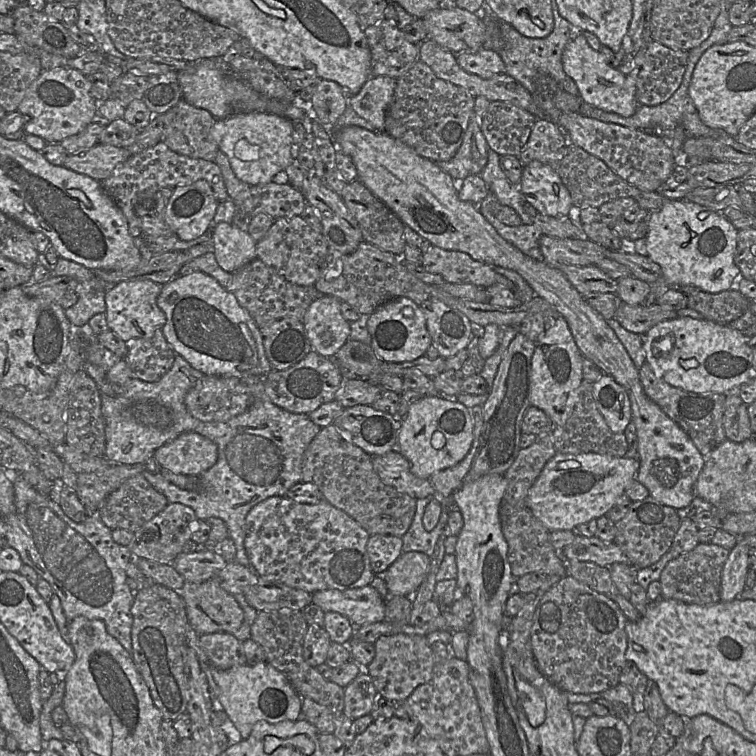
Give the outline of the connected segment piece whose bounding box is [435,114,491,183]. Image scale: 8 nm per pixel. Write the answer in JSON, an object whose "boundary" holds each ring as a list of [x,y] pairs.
{"boundary":[[[471,116],[463,142],[454,157],[448,161],[435,162],[457,183],[470,175],[480,175],[488,161],[491,149],[481,130],[482,120]]]}

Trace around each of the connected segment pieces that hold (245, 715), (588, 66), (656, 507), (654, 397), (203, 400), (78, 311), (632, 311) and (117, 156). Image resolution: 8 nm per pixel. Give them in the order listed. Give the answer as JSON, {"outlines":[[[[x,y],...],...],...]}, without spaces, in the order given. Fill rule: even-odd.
{"outlines":[[[[269,662],[244,664],[226,670],[212,668],[212,678],[218,687],[216,703],[226,714],[242,739],[249,737],[255,723],[278,723],[302,717],[302,697],[287,677]]],[[[575,32],[567,43],[562,62],[565,73],[576,83],[582,102],[623,117],[630,117],[635,113],[639,103],[632,90],[631,76],[626,76],[609,65],[600,51],[591,48],[581,32]]],[[[648,495],[643,500],[632,502],[627,514],[614,523],[616,530],[614,543],[627,556],[630,566],[635,569],[646,568],[655,564],[669,551],[680,522],[675,508]]],[[[646,362],[639,369],[639,379],[647,397],[687,433],[704,457],[726,439],[723,428],[723,413],[727,395],[711,392],[688,392],[671,386],[658,378]]],[[[204,375],[185,397],[189,413],[203,422],[228,421],[252,403],[250,387],[239,377]]],[[[59,257],[53,270],[53,276],[70,276],[79,281],[78,300],[65,309],[65,315],[73,326],[88,331],[90,318],[95,314],[105,313],[105,293],[111,286],[99,279],[96,271],[102,270],[92,270],[62,257]]],[[[622,303],[613,319],[617,320],[626,330],[644,335],[653,326],[677,317],[677,311],[657,303],[650,306]]],[[[98,143],[88,150],[68,155],[63,166],[101,182],[131,156],[127,148]]]]}

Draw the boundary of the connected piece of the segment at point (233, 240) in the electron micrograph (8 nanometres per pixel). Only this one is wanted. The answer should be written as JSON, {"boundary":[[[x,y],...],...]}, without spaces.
{"boundary":[[[221,222],[213,230],[213,252],[219,266],[234,273],[256,259],[256,244],[247,230]]]}

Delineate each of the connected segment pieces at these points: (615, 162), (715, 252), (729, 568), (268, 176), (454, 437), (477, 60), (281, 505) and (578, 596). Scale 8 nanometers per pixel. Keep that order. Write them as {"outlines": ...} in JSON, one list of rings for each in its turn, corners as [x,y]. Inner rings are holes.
{"outlines":[[[[562,112],[557,120],[550,120],[567,130],[570,142],[602,160],[623,180],[642,191],[658,191],[676,167],[670,143],[651,132],[599,121],[579,113]]],[[[667,200],[659,210],[648,216],[647,251],[648,257],[660,265],[663,273],[661,282],[653,283],[654,297],[658,298],[671,287],[692,286],[711,294],[734,289],[735,278],[741,273],[735,264],[738,230],[722,213],[687,201]]],[[[741,541],[730,550],[724,563],[720,584],[720,601],[728,602],[737,599],[746,588],[745,580],[749,571],[749,550]]],[[[237,113],[217,120],[212,136],[229,160],[236,177],[250,186],[272,182],[295,161],[292,121],[269,113]]],[[[424,396],[411,406],[401,421],[396,449],[409,461],[412,472],[429,479],[440,470],[459,463],[473,442],[473,419],[469,408],[440,396]]],[[[482,48],[476,53],[457,55],[459,65],[467,72],[484,79],[505,73],[506,66],[499,52]]],[[[286,496],[269,497],[248,512],[244,534],[250,566],[265,581],[274,581],[314,593],[328,589],[360,588],[370,585],[375,576],[366,550],[370,534],[352,517],[325,499],[317,504],[305,504]]],[[[571,576],[563,577],[557,584],[551,587],[541,598],[533,618],[533,625],[531,629],[531,646],[536,665],[540,672],[556,687],[562,691],[579,693],[579,694],[591,694],[599,693],[609,690],[618,685],[620,675],[623,671],[625,663],[625,652],[627,649],[627,634],[625,631],[625,625],[628,622],[626,616],[622,613],[618,605],[611,599],[609,595],[604,595],[585,584],[579,582]]]]}

